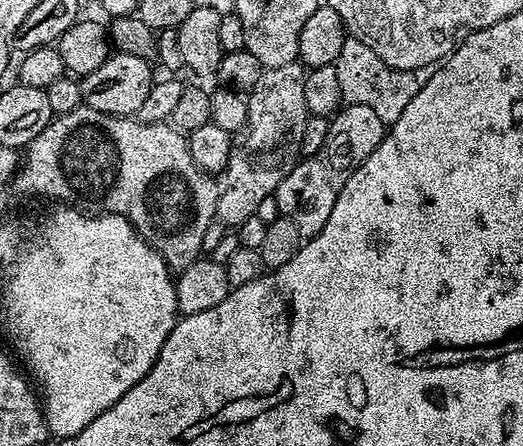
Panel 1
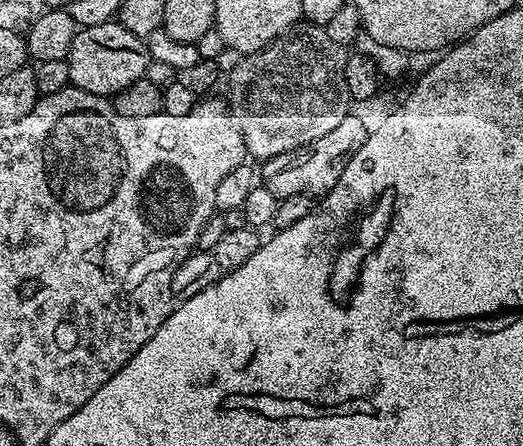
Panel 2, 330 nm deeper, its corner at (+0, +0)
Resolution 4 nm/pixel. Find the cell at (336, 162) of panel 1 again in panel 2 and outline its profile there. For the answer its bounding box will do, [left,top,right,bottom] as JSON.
[259,114,369,201]

